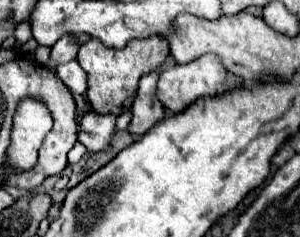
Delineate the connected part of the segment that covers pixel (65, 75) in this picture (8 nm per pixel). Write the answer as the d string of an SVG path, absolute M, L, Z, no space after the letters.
M71 60L69 64L61 64L57 68L57 76L59 80L73 92L73 94L85 94L87 90L87 74L85 70L79 66L77 60Z

